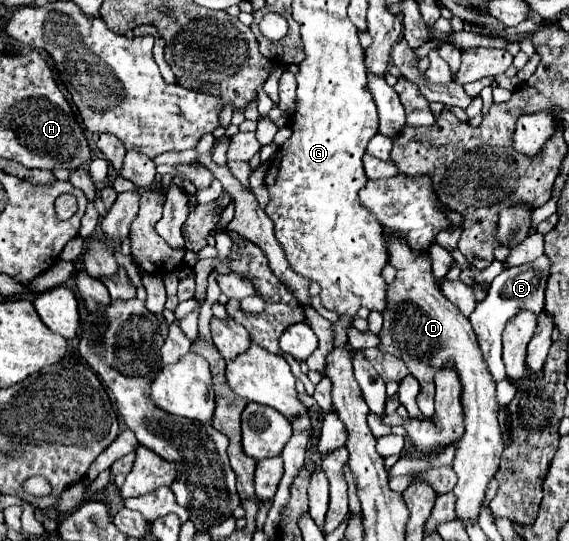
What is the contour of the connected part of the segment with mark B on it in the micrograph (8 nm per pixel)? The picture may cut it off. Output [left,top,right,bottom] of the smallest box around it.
[470,255,550,383]

